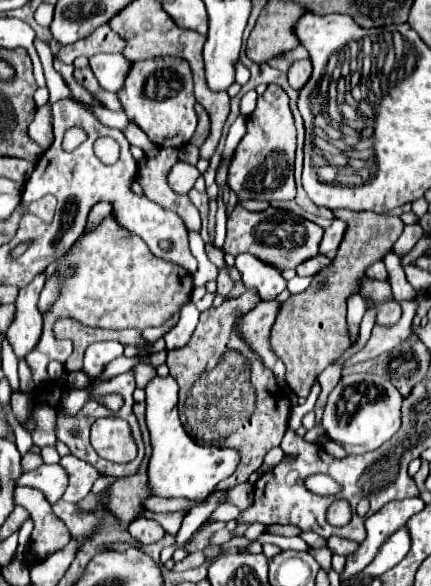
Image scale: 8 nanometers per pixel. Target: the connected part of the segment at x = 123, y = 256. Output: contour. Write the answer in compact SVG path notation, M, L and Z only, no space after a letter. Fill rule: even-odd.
M114 215L104 217L96 229L80 235L70 253L58 265L56 275L64 275L68 267L74 267L74 271L64 279L60 295L52 303L50 311L42 315L42 337L34 351L26 355L36 387L46 387L50 383L50 377L46 373L50 361L56 359L60 363L66 363L72 353L73 345L70 340L58 340L52 335L52 323L60 315L70 313L80 323L100 329L160 327L190 301L192 293L192 275L184 267L152 255L152 251L138 235L132 235L128 229L116 223Z

